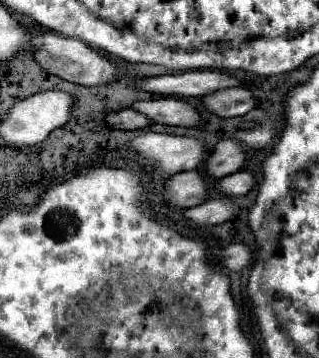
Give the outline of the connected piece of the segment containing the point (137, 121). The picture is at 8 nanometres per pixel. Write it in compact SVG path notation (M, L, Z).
M125 108L125 110L119 110L119 112L107 114L105 124L115 128L115 130L137 130L137 128L147 126L149 120L145 116L141 116L139 112L131 110L131 108Z

